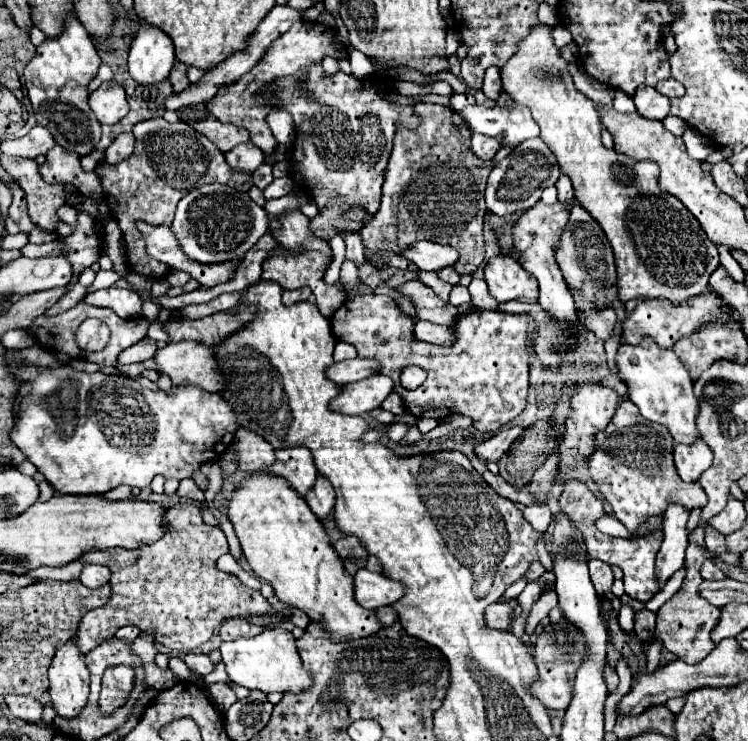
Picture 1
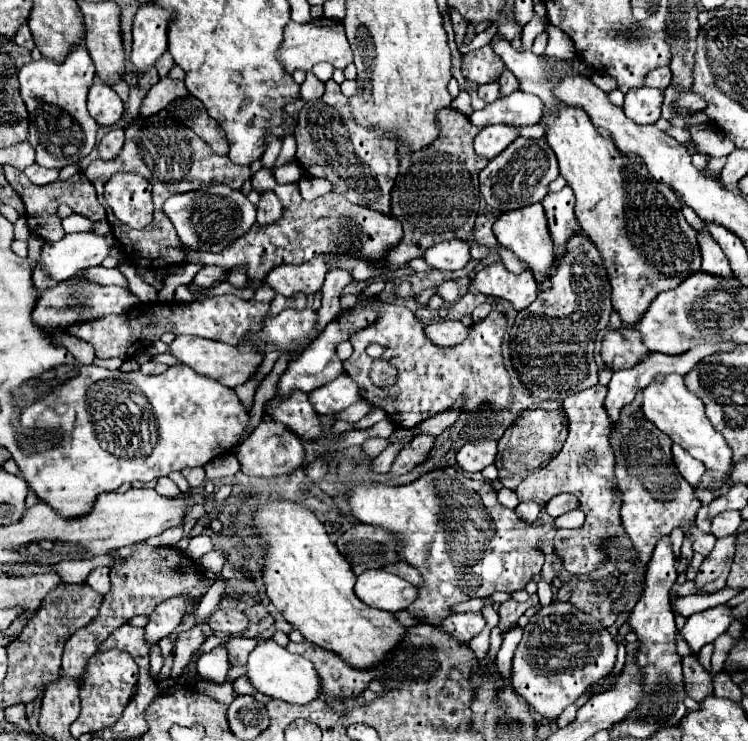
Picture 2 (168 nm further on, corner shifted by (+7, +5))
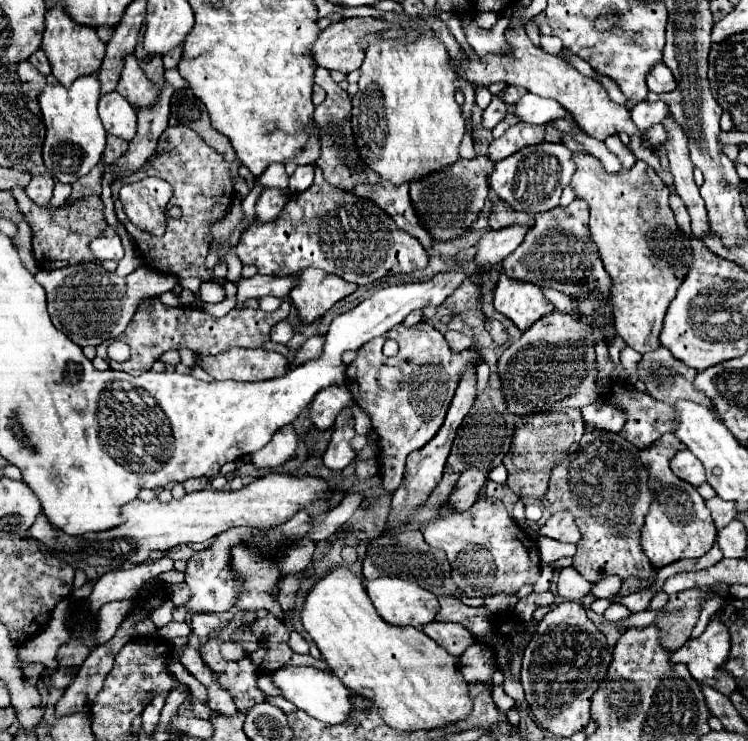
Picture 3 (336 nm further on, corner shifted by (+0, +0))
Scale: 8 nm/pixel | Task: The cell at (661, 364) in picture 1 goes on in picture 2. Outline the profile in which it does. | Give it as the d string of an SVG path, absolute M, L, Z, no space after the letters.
M670 374L664 378L664 382L652 382L642 390L642 410L646 420L650 420L654 426L658 426L664 434L668 434L676 444L680 444L684 450L688 450L696 460L704 462L706 470L714 474L716 480L722 480L726 484L730 482L730 470L732 470L732 450L726 444L724 436L712 426L708 416L704 414L704 404L698 396L694 396L686 386L680 374Z

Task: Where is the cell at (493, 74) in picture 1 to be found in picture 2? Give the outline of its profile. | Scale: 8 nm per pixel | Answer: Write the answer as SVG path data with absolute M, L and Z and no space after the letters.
M490 82L490 84L484 84L484 86L478 86L478 96L490 104L494 100L500 98L500 84L498 82Z

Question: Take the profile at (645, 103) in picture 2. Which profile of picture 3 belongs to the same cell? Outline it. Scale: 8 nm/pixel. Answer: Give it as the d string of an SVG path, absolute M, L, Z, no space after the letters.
M643 101L631 109L631 117L633 123L645 131L657 123L663 123L669 117L669 105L663 101L655 101L655 103Z

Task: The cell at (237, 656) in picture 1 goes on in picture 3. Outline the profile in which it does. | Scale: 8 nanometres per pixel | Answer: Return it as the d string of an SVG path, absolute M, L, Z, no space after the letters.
M283 665L275 671L269 673L271 681L275 683L275 687L281 689L281 695L291 701L297 709L305 711L307 715L327 723L327 725L337 725L341 721L345 721L345 717L349 715L351 709L351 701L349 695L351 691L331 673L325 673L317 667L293 667L293 665Z

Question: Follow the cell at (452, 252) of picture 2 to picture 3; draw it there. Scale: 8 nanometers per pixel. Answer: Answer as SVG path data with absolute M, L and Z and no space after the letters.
M499 229L499 231L487 231L479 243L477 243L477 253L473 257L473 263L477 267L487 267L487 265L499 265L509 253L513 253L525 237L527 229Z

